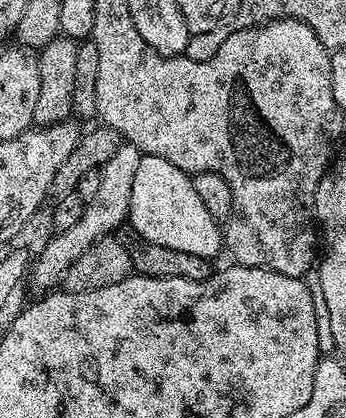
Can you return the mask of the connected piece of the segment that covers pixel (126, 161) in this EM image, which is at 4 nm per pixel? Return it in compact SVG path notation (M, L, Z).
M120 144L117 152L113 152L113 156L109 156L109 160L98 167L97 192L93 192L93 200L84 205L81 220L77 220L73 228L65 228L52 234L49 244L45 244L43 251L35 258L29 278L34 285L36 282L40 286L40 291L47 292L58 287L69 264L73 264L73 260L77 260L77 256L81 256L85 248L89 248L97 240L114 235L128 221L129 200L133 196L133 179L140 157L141 152L136 146Z

